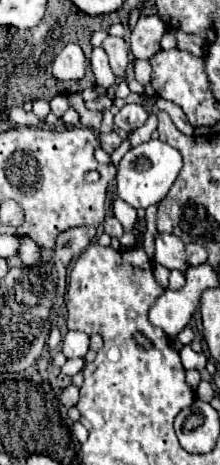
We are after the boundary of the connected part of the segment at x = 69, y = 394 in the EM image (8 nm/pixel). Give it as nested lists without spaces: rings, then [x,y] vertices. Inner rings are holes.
[[[70,384],[62,390],[62,404],[66,408],[70,408],[70,406],[76,406],[76,402],[78,402],[78,388],[74,384]]]

